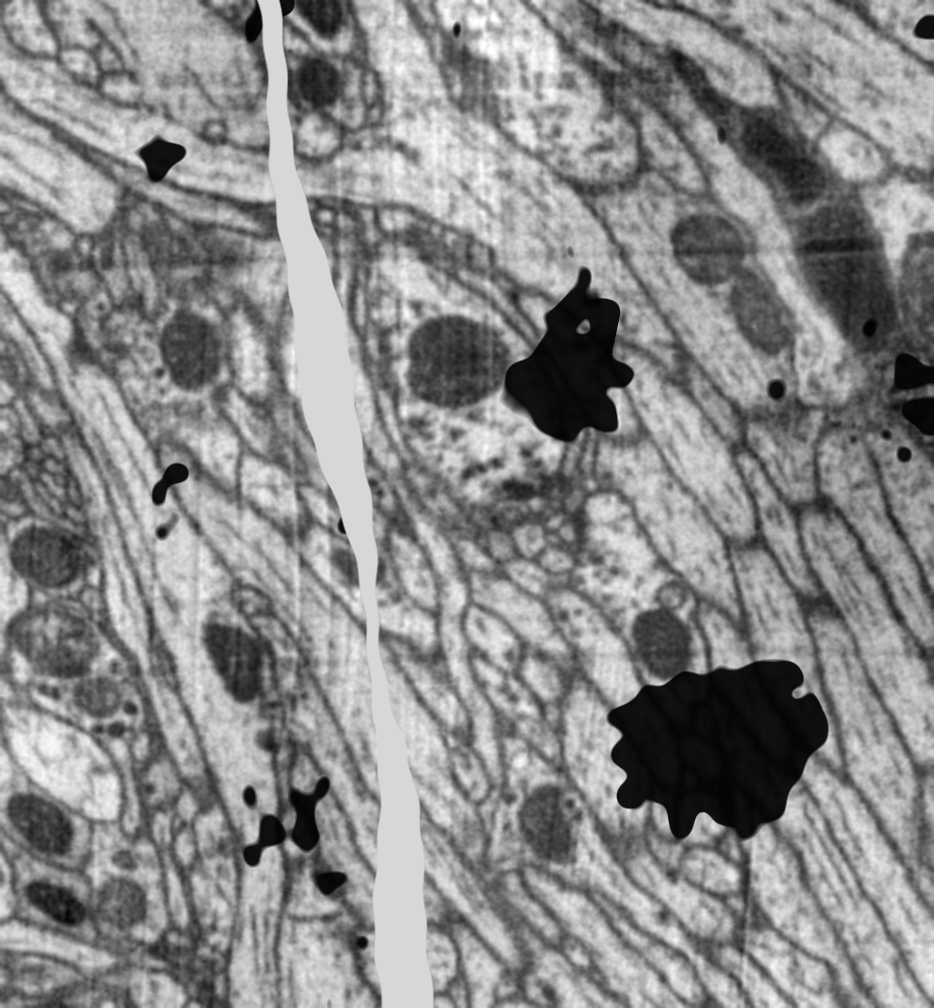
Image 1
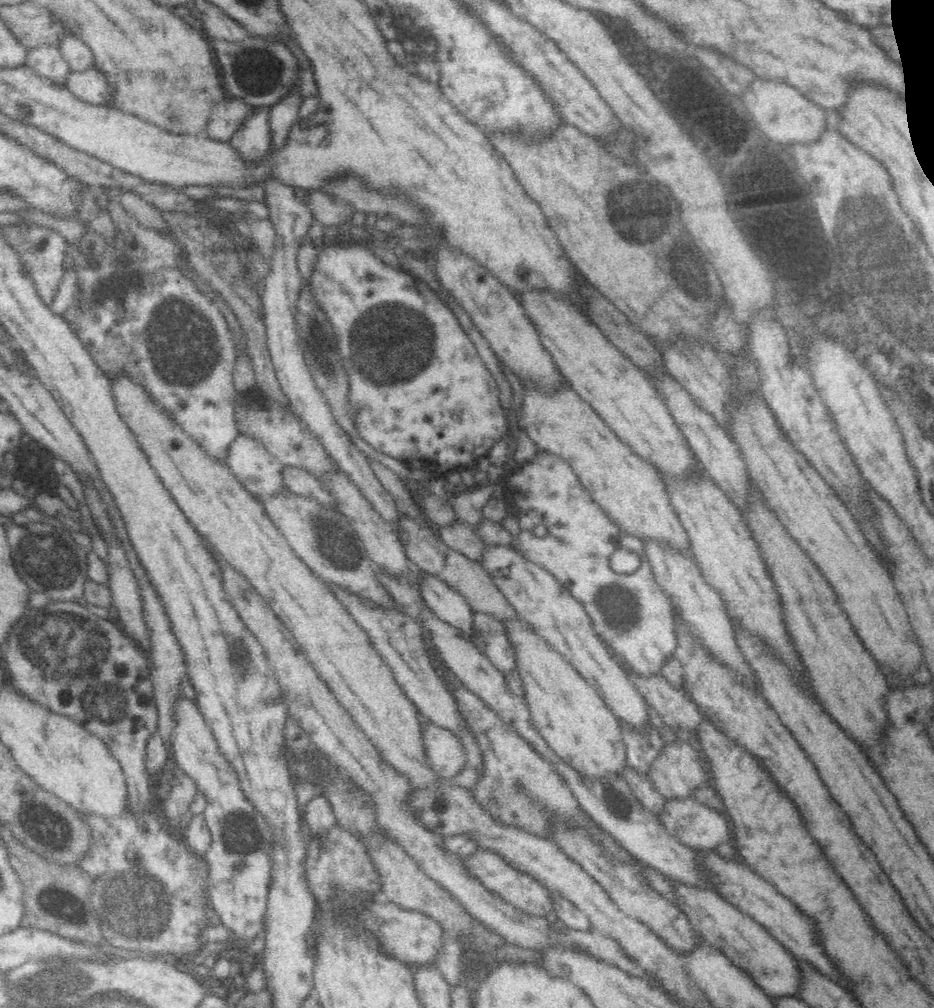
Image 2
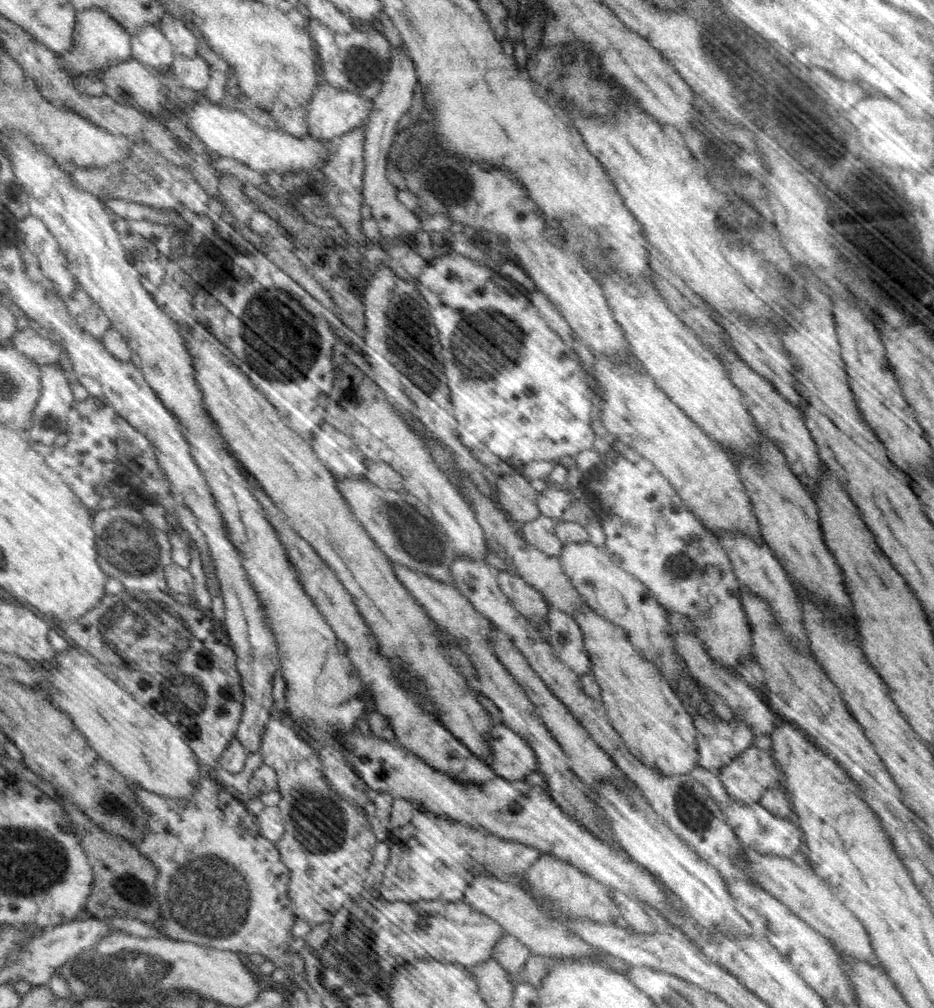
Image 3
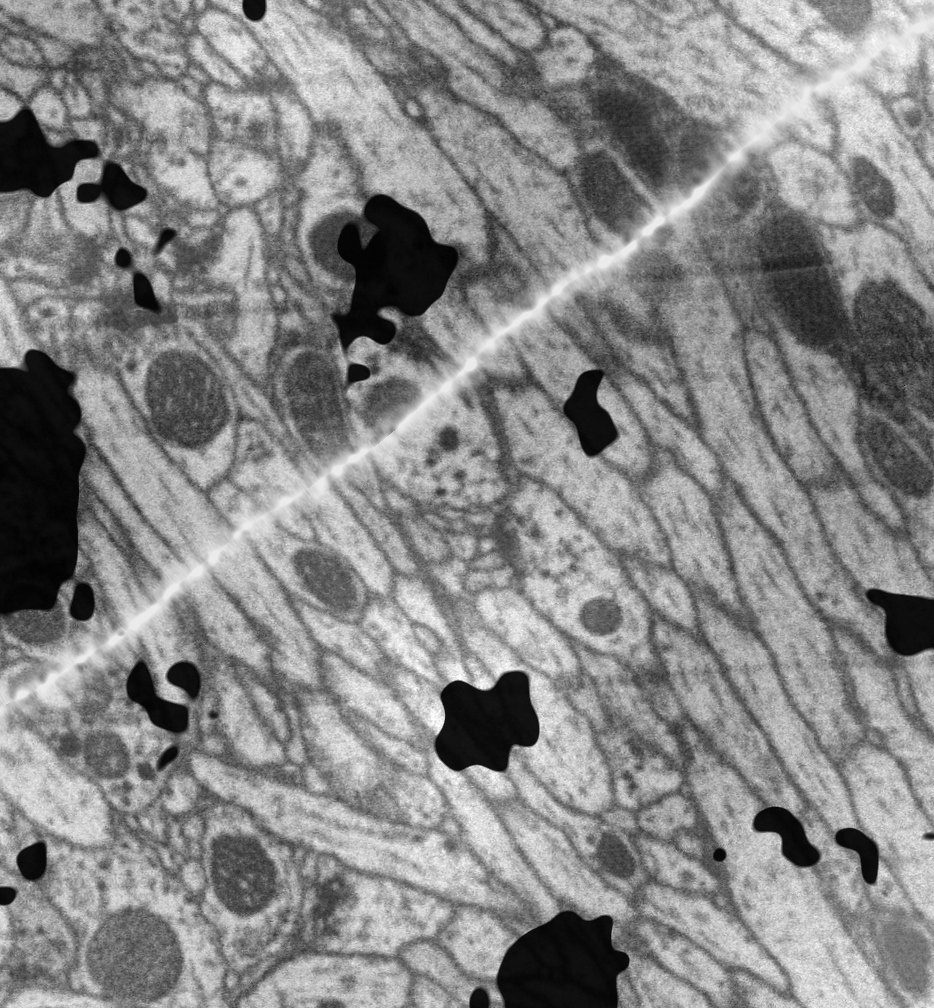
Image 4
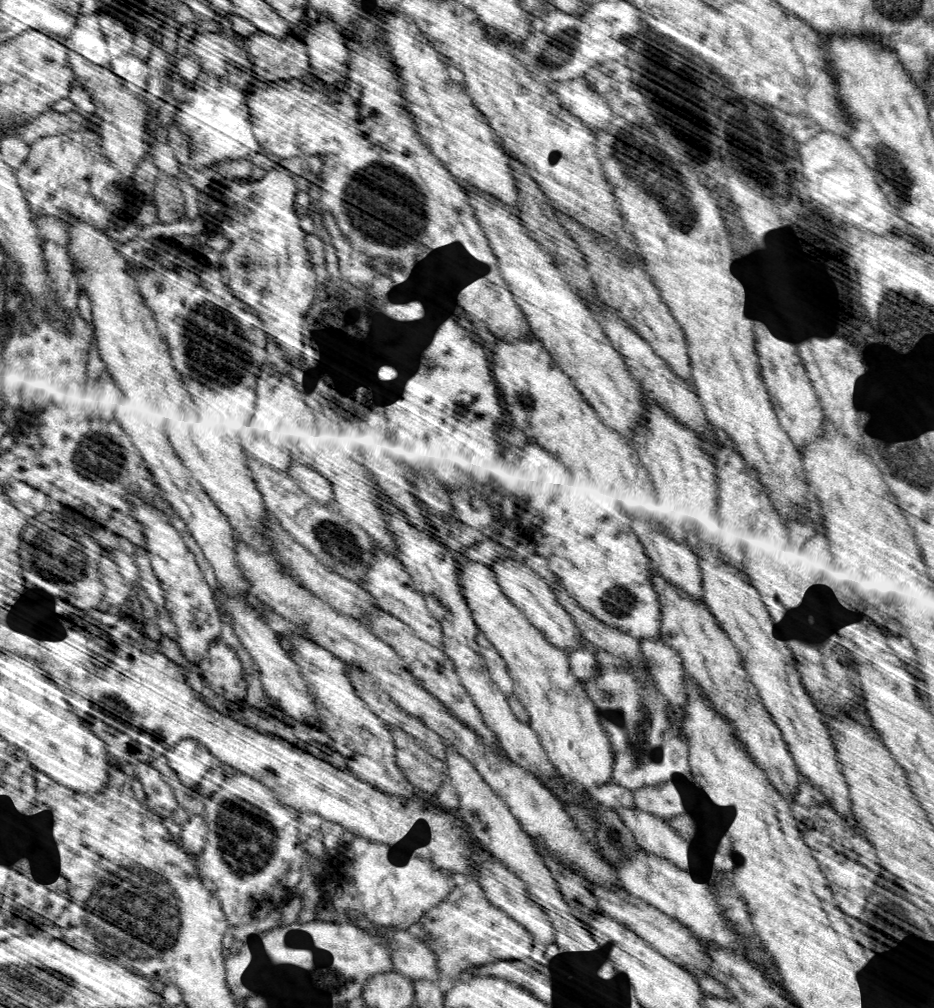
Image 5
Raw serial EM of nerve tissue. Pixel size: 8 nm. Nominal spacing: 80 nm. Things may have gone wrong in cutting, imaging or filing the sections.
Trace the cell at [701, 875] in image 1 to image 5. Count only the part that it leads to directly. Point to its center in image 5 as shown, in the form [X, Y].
[656, 837]

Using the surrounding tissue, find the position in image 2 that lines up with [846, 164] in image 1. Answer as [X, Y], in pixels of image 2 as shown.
[769, 114]

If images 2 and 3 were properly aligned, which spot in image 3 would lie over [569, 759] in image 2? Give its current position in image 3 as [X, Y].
[647, 766]

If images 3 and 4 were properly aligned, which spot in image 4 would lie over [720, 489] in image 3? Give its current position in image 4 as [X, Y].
[639, 536]

